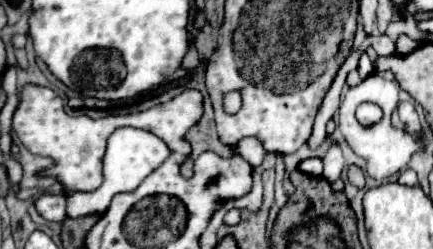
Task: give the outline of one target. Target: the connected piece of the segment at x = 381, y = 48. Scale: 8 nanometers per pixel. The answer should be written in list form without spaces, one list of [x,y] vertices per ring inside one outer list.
[[[385,34],[371,36],[371,46],[375,48],[375,52],[379,56],[391,56],[391,54],[395,54],[395,42],[389,40]]]

